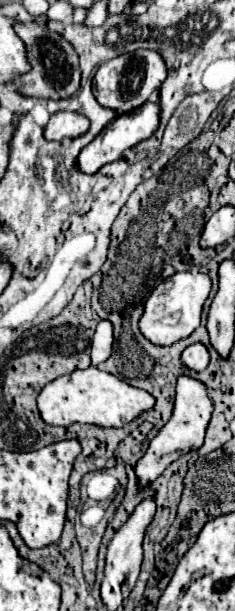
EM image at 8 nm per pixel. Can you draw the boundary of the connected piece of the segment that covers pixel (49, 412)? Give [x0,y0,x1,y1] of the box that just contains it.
[38,364,154,428]

